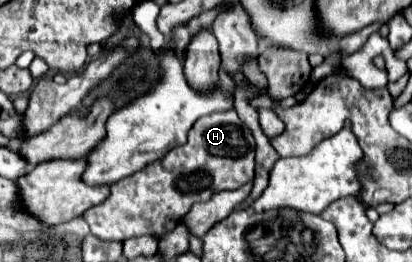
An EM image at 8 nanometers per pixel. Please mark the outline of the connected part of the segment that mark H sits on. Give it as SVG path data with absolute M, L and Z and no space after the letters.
M223 111L199 119L185 145L173 147L155 163L149 163L131 177L125 177L109 187L109 199L83 213L91 233L99 239L125 241L137 235L163 237L183 219L197 201L207 201L215 191L239 189L253 181L255 141L249 127L237 113Z

